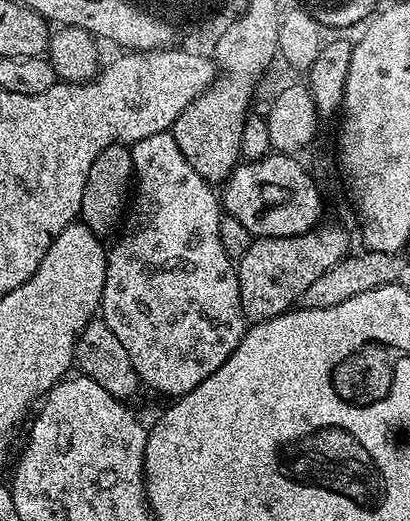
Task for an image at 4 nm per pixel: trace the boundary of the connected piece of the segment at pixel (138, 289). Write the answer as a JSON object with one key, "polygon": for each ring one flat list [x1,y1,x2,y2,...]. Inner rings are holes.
{"polygon":[[172,131,151,134,151,138,132,144,131,151,135,191,123,224,125,233,107,252,99,316,111,326,111,334,119,338,123,350,127,350,131,366,135,366,146,389,154,388,168,398,186,396,227,362,247,327,241,315,237,269,227,250,223,250,223,242,219,242,223,205,214,185,191,170,191,162,183,158]]}

